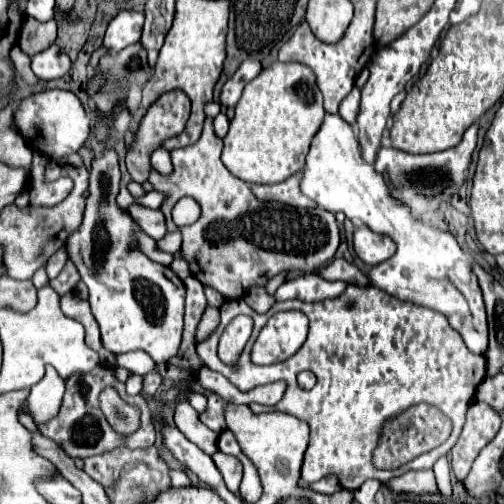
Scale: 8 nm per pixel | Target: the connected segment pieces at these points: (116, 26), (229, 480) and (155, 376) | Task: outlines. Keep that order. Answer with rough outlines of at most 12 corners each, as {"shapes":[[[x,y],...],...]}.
{"shapes":[[[120,11],[108,25],[104,47],[114,53],[142,35],[144,13]],[[216,451],[212,455],[226,487],[238,493],[242,465],[236,457]],[[156,369],[144,375],[142,395],[154,395],[162,377]]]}

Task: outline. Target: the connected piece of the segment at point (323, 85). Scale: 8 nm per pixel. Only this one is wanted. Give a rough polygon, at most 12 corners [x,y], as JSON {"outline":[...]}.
{"outline":[[368,19],[326,45],[302,21],[278,61],[312,67],[326,113],[338,113],[374,53]]}

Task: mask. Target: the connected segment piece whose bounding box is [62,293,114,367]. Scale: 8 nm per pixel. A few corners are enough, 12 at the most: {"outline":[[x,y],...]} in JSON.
{"outline":[[68,293],[62,297],[64,315],[86,329],[86,345],[114,367],[114,355],[100,345],[98,323],[88,301]]}

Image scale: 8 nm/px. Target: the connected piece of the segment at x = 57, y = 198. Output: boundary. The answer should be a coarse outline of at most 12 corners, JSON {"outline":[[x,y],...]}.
{"outline":[[32,151],[30,205],[54,207],[72,189],[68,177],[46,181],[48,157]]}

